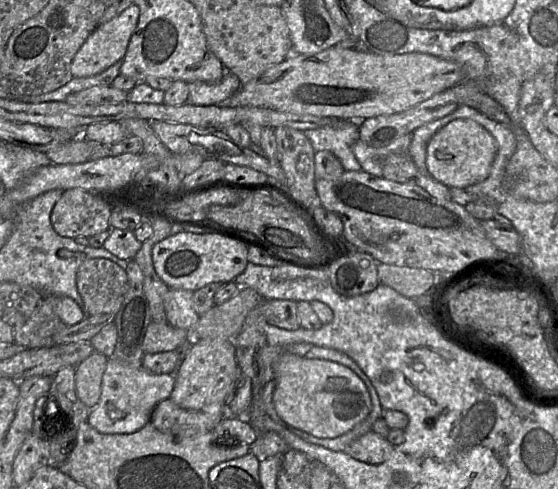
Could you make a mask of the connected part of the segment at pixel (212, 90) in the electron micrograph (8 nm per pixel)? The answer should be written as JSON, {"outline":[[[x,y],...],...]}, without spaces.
{"outline":[[[225,72],[218,83],[194,81],[188,83],[188,102],[195,106],[224,104],[242,86],[240,79],[232,72]]]}

